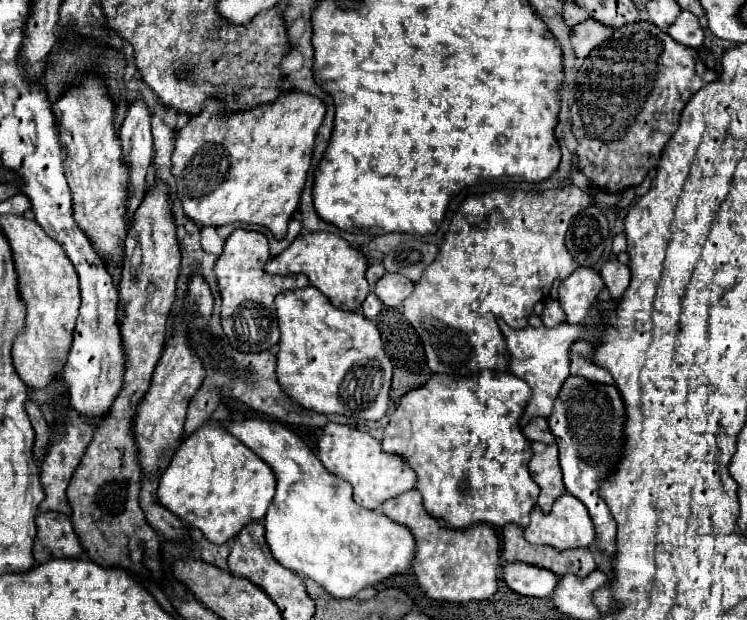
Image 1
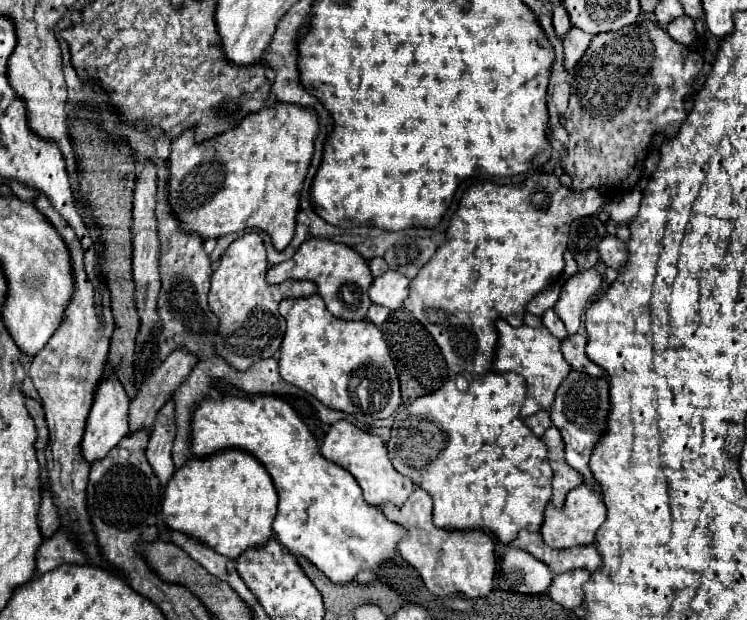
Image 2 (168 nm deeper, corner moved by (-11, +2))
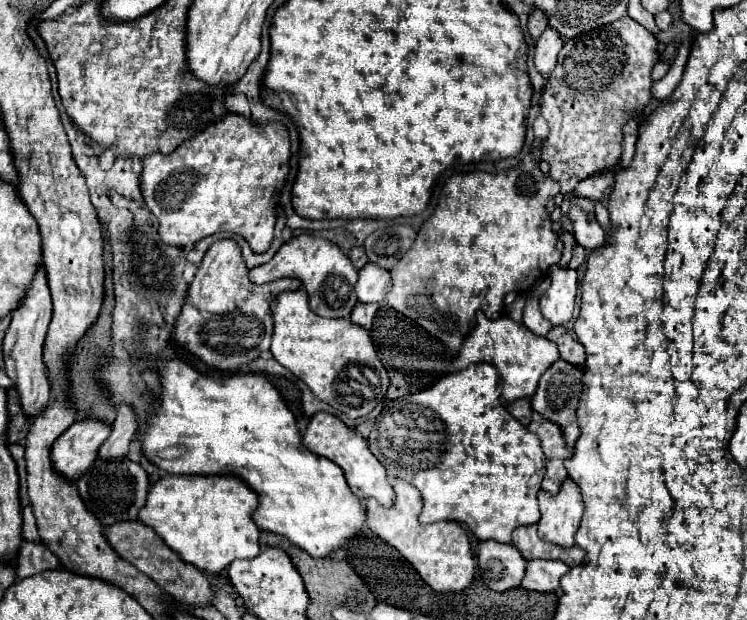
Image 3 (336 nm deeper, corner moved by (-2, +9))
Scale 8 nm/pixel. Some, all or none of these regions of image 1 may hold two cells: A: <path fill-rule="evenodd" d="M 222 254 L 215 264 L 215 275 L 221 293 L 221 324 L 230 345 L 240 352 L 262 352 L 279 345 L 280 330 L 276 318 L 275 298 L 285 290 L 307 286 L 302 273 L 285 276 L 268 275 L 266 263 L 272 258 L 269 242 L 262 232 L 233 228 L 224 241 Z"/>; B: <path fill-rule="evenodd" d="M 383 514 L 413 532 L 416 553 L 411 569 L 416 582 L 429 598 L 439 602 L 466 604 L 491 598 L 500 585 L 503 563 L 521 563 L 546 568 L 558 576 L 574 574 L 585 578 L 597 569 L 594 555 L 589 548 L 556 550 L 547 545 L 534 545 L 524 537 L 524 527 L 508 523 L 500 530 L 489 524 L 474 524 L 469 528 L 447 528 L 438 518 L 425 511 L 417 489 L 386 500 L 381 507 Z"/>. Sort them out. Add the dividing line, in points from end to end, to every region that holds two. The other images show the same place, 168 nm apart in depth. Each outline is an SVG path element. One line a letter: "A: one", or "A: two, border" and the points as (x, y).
A: one
B: two, border (500, 532), (501, 557), (505, 561)

